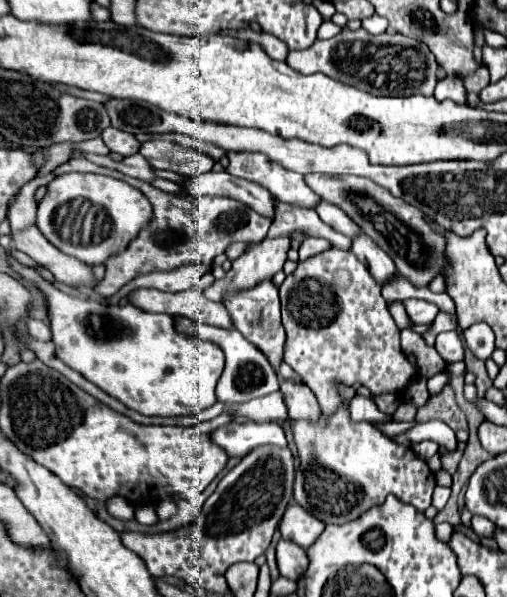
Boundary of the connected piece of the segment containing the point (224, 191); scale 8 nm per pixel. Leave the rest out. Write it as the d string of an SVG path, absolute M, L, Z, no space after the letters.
M209 171L207 175L199 175L195 179L189 181L187 191L193 197L229 197L235 201L245 203L247 207L251 207L255 213L267 217L267 219L275 219L275 197L271 197L271 193L267 193L267 189L263 189L261 185L255 185L253 181L247 179L237 179L229 173L215 173Z

